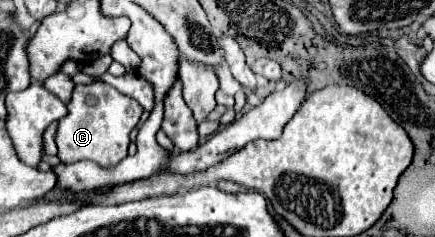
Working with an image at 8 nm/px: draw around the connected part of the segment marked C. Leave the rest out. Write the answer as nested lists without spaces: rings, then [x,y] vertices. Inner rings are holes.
[[[93,82],[93,84],[79,84],[73,90],[71,102],[67,104],[69,114],[59,122],[59,132],[57,132],[57,158],[63,164],[73,164],[79,160],[93,160],[103,168],[111,168],[119,164],[127,156],[127,144],[129,144],[129,134],[137,124],[143,114],[143,108],[135,104],[135,100],[123,96],[117,88],[111,88],[109,84],[103,82]],[[87,96],[95,98],[95,104],[87,104]]]

